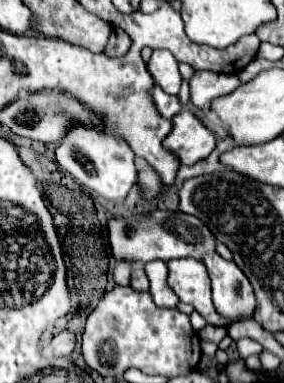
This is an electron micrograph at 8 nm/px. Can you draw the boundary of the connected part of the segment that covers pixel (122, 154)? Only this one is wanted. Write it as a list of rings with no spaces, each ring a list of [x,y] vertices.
[[[73,126],[63,144],[57,148],[59,166],[65,168],[77,184],[97,192],[109,202],[123,202],[129,190],[135,186],[137,170],[133,158],[135,154],[125,140],[119,140],[111,134],[101,134],[89,126]]]

